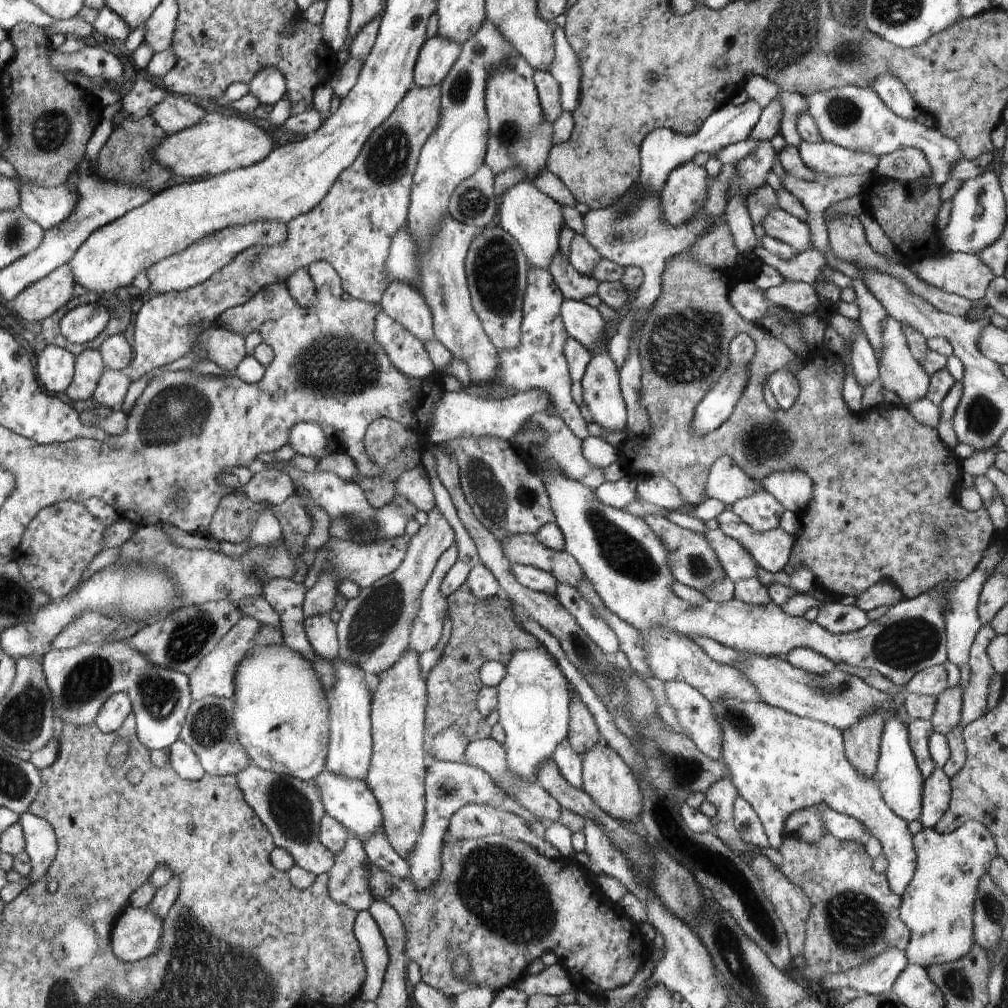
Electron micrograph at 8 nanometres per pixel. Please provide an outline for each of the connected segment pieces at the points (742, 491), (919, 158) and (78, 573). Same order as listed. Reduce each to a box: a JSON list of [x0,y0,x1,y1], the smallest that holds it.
[[706,456,764,504],[874,147,932,183],[14,501,106,600]]

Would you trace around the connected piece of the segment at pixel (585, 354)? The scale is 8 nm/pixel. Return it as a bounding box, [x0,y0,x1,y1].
[564,337,593,408]

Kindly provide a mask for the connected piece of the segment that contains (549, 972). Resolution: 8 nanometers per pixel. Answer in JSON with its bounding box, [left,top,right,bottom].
[516,964,576,997]

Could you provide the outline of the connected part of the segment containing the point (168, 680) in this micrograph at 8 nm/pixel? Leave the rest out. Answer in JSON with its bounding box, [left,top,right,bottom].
[42,640,192,751]

